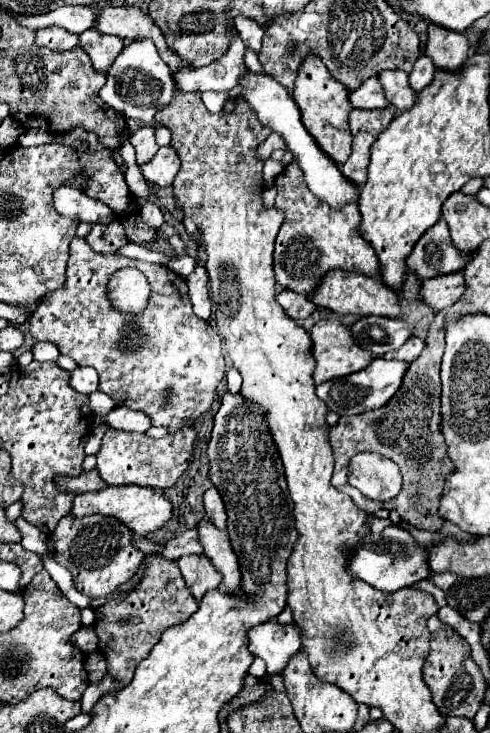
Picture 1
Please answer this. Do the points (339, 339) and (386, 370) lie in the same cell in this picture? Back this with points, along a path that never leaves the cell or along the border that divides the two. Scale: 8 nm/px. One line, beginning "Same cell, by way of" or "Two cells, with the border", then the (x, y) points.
Two cells, with the border (317, 386), (330, 381), (330, 379), (342, 378), (351, 375), (353, 372), (361, 371), (364, 367), (368, 366), (368, 363), (371, 363), (373, 357)

